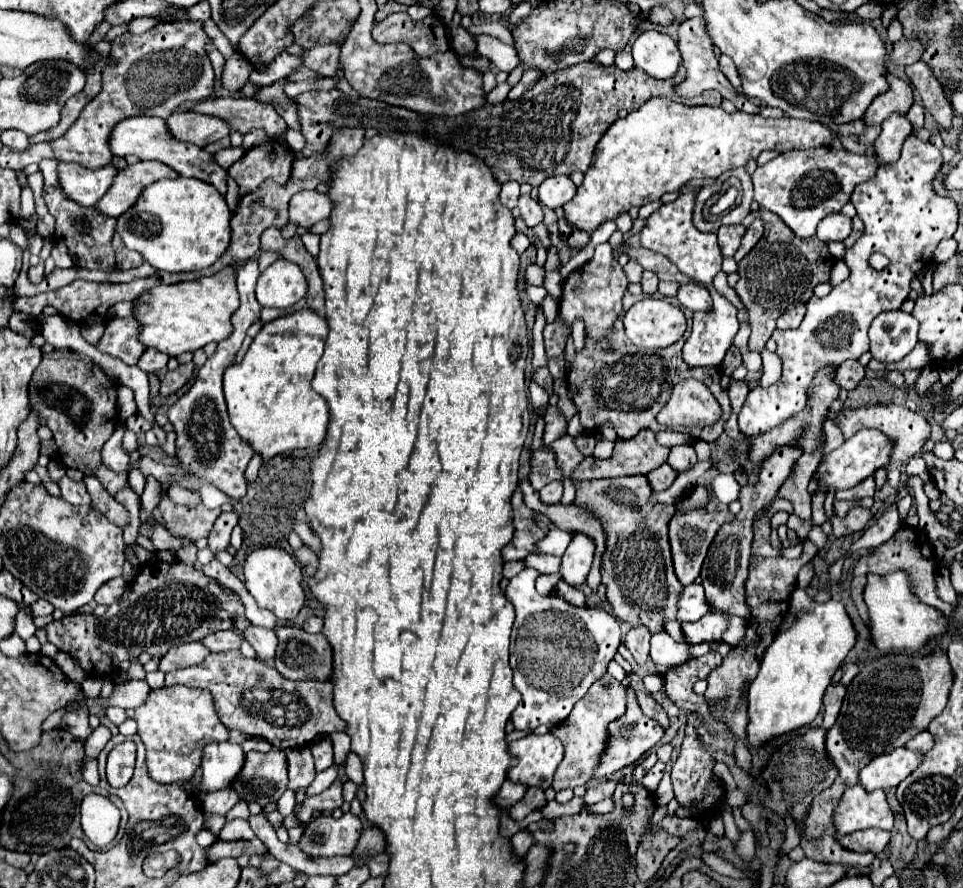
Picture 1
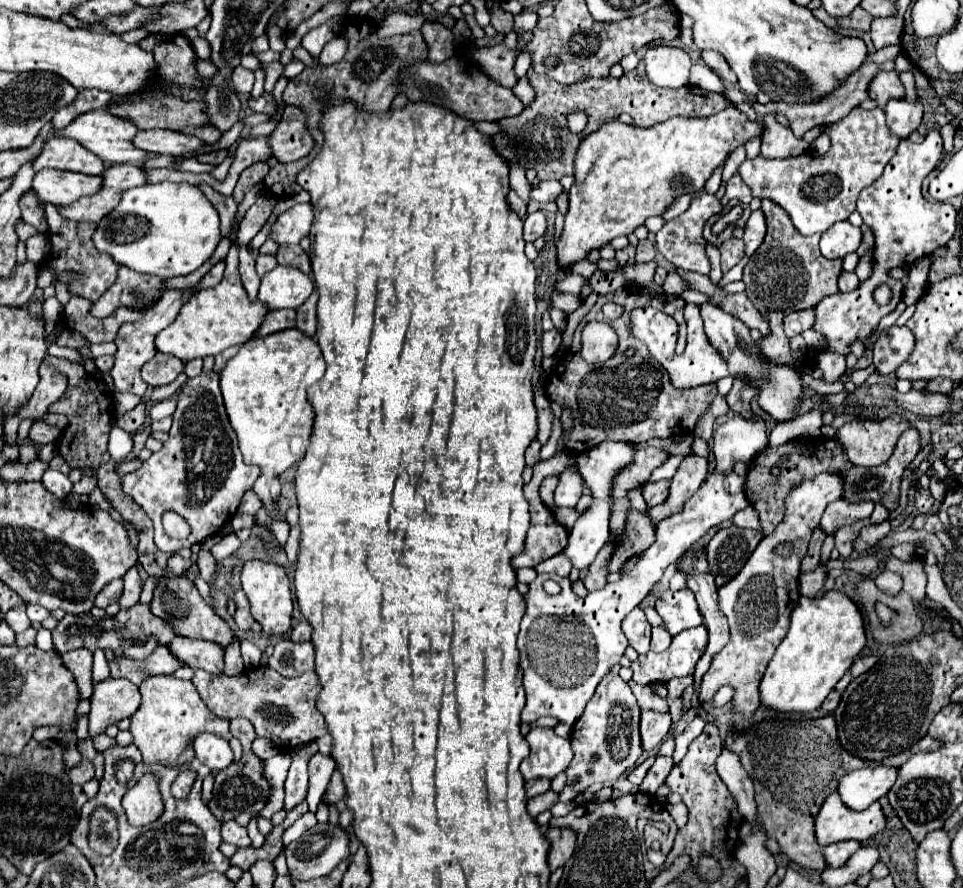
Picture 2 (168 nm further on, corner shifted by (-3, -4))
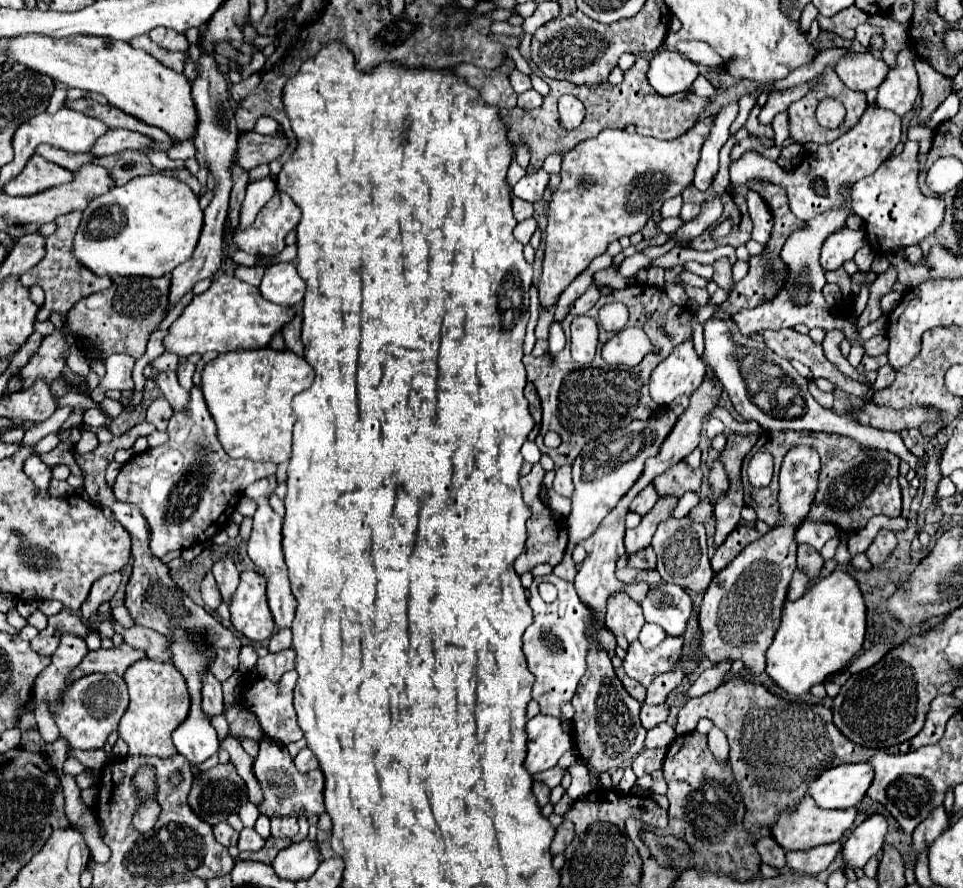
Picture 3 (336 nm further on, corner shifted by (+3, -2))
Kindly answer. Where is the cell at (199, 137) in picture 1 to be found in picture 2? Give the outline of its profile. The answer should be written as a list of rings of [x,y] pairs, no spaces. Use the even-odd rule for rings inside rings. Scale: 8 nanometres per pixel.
[[[150,129],[150,131],[140,131],[134,139],[134,145],[152,153],[188,155],[202,149],[206,143],[202,143],[202,139],[194,135],[178,135],[176,131]]]

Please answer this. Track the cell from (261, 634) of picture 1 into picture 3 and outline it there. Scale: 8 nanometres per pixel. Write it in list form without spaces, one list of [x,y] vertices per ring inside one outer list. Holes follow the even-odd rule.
[[[230,555],[218,559],[214,565],[212,565],[212,573],[216,577],[216,583],[218,583],[218,589],[222,593],[222,599],[226,603],[230,603],[232,599],[232,593],[236,591],[238,587],[238,569],[234,565],[234,559]]]

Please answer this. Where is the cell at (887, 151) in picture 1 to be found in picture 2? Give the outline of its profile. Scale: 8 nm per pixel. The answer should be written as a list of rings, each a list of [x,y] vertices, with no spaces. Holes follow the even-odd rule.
[[[906,99],[890,101],[886,105],[884,113],[886,113],[888,129],[898,139],[910,137],[910,133],[916,131],[922,123],[922,105],[920,105],[920,101],[916,101],[916,103],[908,103]]]

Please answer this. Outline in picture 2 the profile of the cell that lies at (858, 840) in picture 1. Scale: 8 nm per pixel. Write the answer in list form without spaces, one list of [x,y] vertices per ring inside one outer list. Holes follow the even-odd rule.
[[[840,841],[840,843],[832,843],[824,847],[824,857],[826,857],[828,867],[842,867],[860,847],[862,843],[858,841]]]

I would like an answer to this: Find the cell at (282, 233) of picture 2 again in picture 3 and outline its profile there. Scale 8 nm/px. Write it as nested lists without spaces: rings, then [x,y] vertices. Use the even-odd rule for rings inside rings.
[[[276,193],[256,215],[254,223],[246,229],[236,229],[232,241],[238,249],[250,255],[276,255],[286,243],[284,237],[296,229],[300,221],[300,209],[286,193]]]

